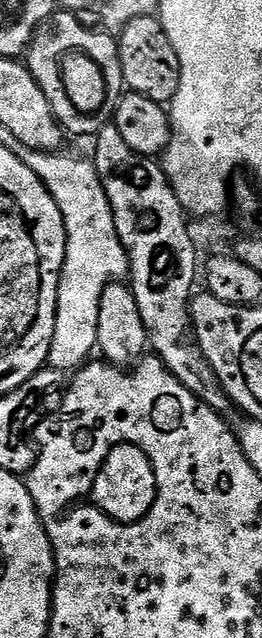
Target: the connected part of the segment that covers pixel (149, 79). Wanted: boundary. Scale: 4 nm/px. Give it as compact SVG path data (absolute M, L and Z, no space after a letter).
M159 16L134 18L118 33L118 44L125 86L133 93L167 106L180 89L180 64Z

